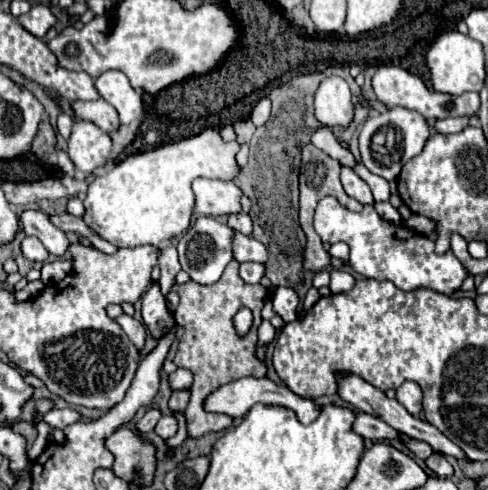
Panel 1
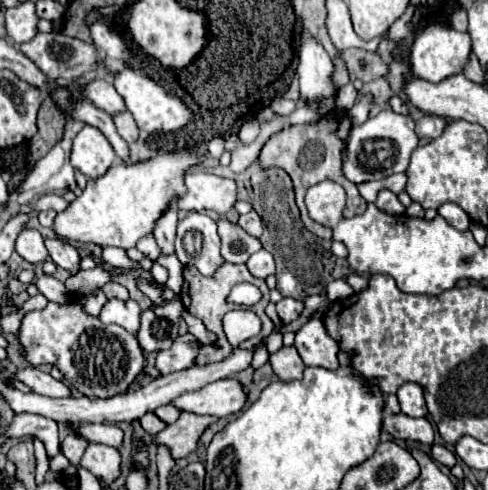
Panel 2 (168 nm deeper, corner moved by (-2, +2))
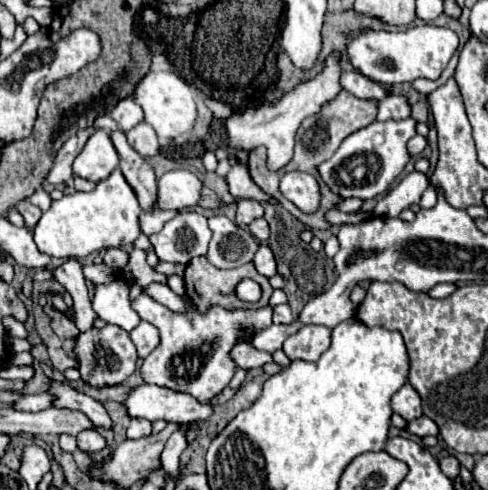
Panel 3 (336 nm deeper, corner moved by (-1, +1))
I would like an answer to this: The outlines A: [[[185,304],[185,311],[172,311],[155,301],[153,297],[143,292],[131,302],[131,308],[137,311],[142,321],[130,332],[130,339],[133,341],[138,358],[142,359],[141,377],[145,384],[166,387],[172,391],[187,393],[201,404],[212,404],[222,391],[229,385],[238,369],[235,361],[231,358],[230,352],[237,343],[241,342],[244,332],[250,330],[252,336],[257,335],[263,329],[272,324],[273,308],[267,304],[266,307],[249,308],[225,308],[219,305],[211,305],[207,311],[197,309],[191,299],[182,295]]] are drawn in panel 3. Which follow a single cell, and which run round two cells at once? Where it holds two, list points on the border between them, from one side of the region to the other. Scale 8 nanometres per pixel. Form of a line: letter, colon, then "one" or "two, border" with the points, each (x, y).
A: two, border (142, 321), (147, 320), (158, 333), (158, 343), (143, 360)

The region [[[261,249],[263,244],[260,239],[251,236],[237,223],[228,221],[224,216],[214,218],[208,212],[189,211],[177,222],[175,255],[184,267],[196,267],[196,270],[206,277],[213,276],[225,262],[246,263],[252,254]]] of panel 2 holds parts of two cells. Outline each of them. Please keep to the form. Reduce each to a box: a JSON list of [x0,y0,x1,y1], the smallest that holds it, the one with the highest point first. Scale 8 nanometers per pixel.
[[175,211,225,277],[216,216,263,263]]

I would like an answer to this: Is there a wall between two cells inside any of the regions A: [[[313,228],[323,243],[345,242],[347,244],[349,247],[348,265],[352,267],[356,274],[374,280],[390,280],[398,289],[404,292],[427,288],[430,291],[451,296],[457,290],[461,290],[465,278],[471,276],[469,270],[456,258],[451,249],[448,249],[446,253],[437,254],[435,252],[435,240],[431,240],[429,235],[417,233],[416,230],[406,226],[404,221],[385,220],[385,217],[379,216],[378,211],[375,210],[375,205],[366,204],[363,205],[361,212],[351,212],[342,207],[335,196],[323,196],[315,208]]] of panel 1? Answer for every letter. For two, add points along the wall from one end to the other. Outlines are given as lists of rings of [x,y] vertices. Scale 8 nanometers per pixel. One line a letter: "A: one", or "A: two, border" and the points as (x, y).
A: one

